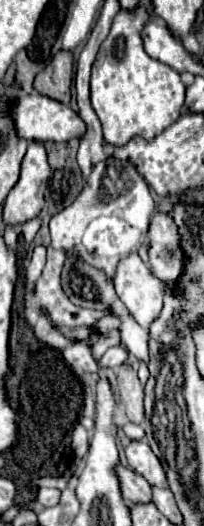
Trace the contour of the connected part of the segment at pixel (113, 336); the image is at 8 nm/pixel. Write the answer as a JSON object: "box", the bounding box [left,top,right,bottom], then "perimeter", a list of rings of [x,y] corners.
{"box":[91,330,120,360],"perimeter":[[[108,330],[104,334],[100,334],[98,341],[94,345],[91,345],[93,358],[99,360],[110,346],[116,346],[120,342],[119,333],[115,330]]]}

